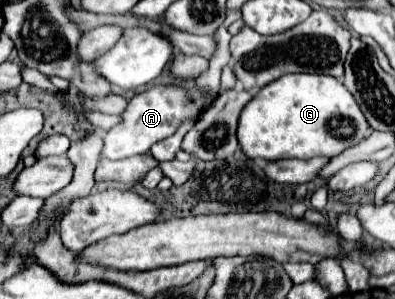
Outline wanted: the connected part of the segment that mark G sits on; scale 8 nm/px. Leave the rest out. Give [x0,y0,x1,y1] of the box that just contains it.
[237,73,369,159]

